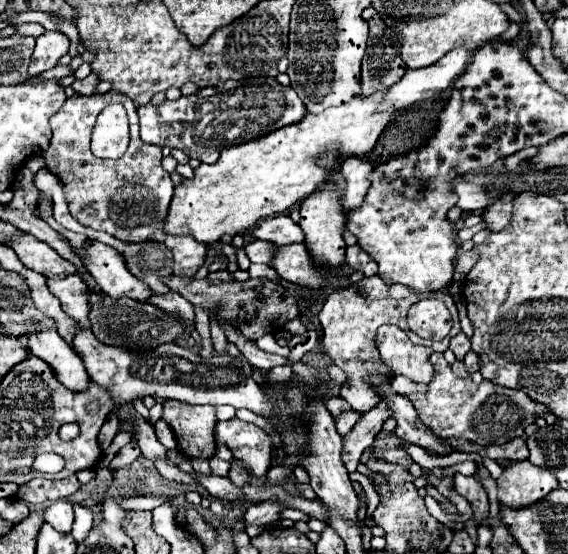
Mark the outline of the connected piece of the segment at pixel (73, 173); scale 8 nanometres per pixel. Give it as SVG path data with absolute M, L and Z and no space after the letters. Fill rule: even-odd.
M108 91L104 95L74 95L66 99L60 111L50 117L50 125L54 135L50 147L44 153L44 161L46 167L64 185L70 215L82 225L106 231L120 241L138 243L142 239L156 239L168 243L176 259L176 275L192 277L202 267L208 247L204 243L198 243L194 237L170 235L164 231L174 185L170 173L166 173L160 165L162 149L140 139L138 105L126 95L114 91ZM110 103L122 103L130 119L130 145L120 159L100 159L94 157L90 149L90 135L96 117Z

